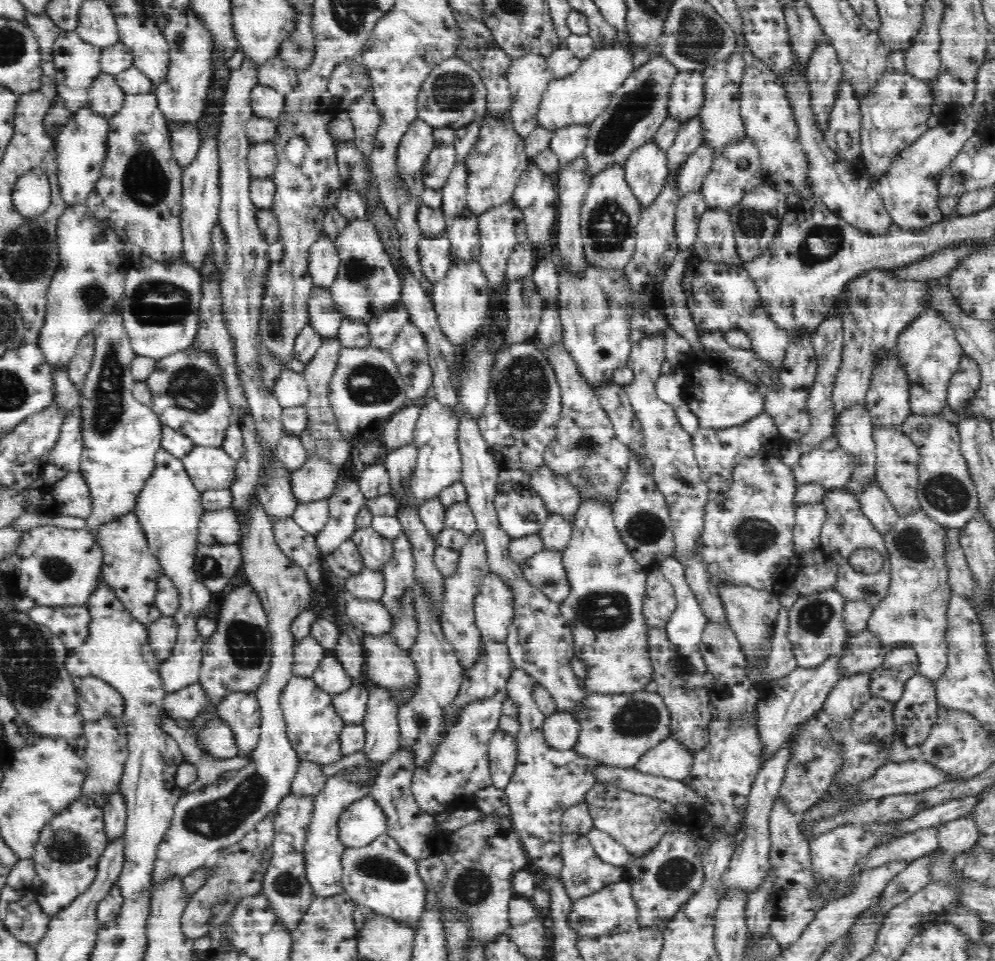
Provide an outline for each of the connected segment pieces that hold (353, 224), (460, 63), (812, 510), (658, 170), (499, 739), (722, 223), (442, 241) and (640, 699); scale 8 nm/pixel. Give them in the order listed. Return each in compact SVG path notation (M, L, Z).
M350 220L334 241L341 258L336 280L328 288L335 302L334 310L340 312L345 319L368 325L392 304L400 302L401 280L397 270L370 220Z
M464 59L443 60L431 72L418 94L417 116L433 128L456 130L472 122L480 123L487 114L487 89L479 73Z
M822 502L795 506L795 524L793 529L794 551L801 558L804 552L820 548L821 529L826 522L827 510Z
M652 138L636 148L624 164L626 183L640 203L641 210L647 210L668 186L669 171L665 152Z
M498 728L488 743L488 756L493 785L504 789L510 782L517 763L516 737Z
M706 209L700 218L699 235L692 250L700 260L743 265L737 253L729 211Z
M446 234L422 236L417 251L422 274L430 284L438 283L448 274L453 258L452 245Z
M588 692L572 713L578 722L578 739L573 749L601 766L632 768L645 752L669 736L670 711L657 692Z

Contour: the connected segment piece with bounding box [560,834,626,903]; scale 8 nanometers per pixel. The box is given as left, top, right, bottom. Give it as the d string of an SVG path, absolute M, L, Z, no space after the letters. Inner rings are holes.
M562 834L560 846L562 847L560 852L560 857L562 857L561 881L564 883L565 891L573 903L586 898L588 895L594 895L595 892L602 891L608 884L624 879L626 871L602 862L587 836Z

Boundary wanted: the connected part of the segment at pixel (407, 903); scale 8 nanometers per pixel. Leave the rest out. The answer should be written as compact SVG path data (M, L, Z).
M386 832L366 846L346 847L342 866L343 892L353 903L369 908L378 915L391 916L415 930L426 906L427 884L419 875L416 859L408 856L394 838Z

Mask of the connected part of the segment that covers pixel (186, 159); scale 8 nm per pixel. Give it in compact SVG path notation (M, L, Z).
M169 123L168 128L171 131L171 150L174 160L181 168L190 166L194 162L194 158L198 156L198 150L202 146L200 131L196 127L174 127Z

